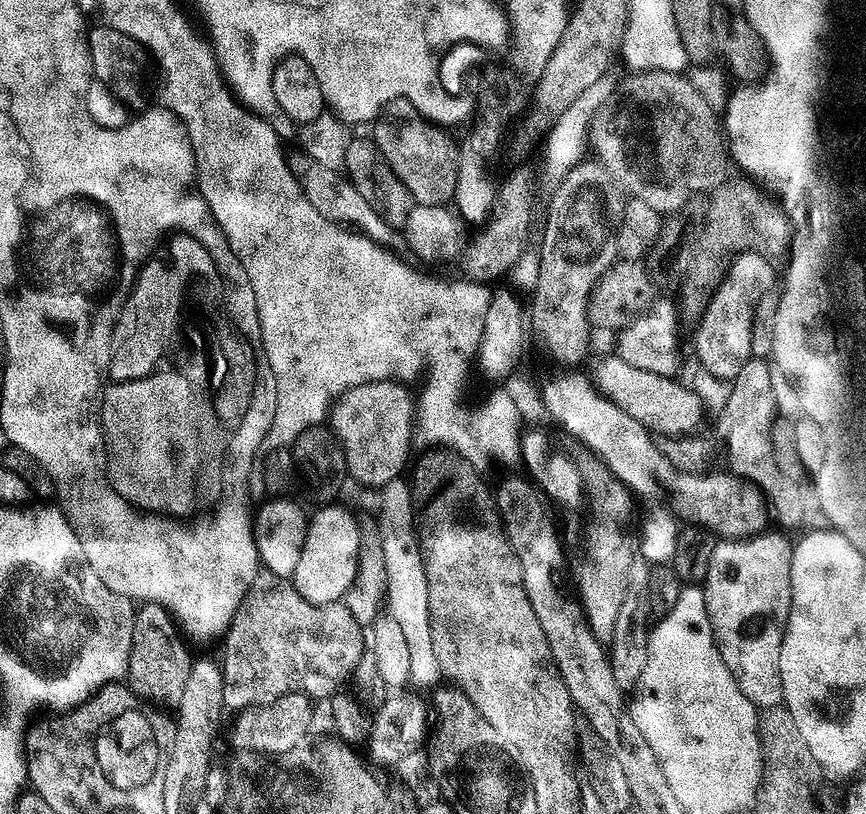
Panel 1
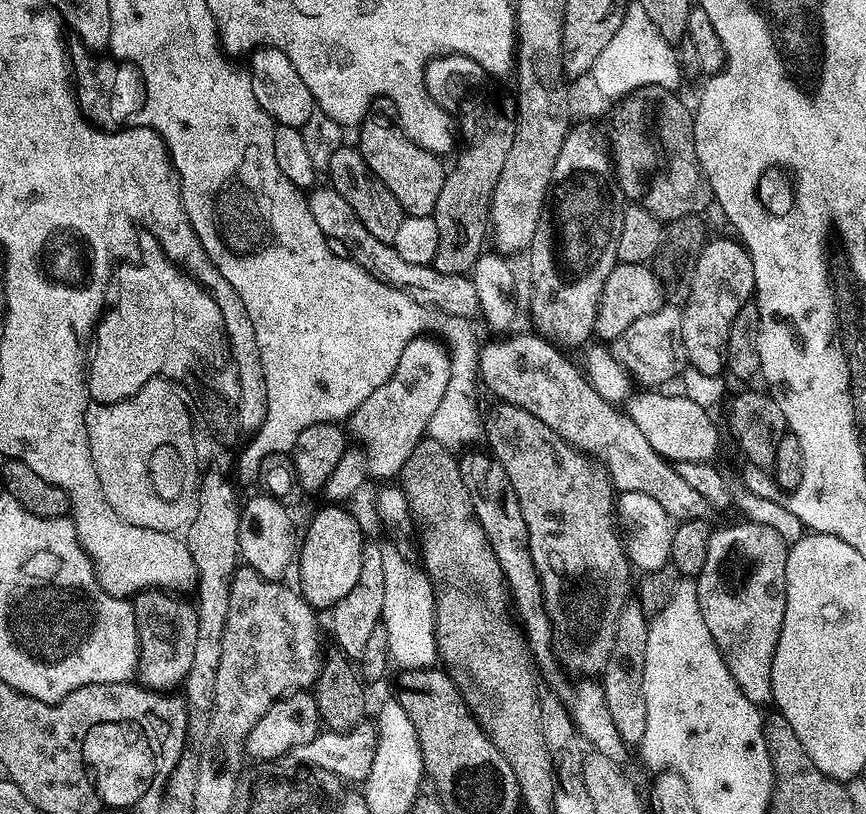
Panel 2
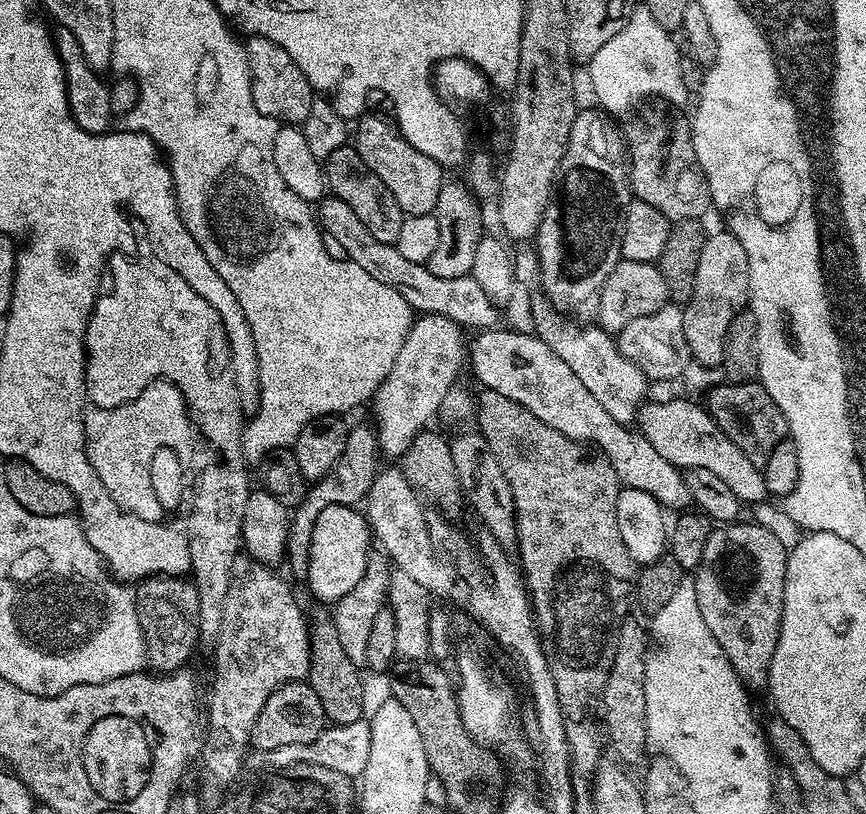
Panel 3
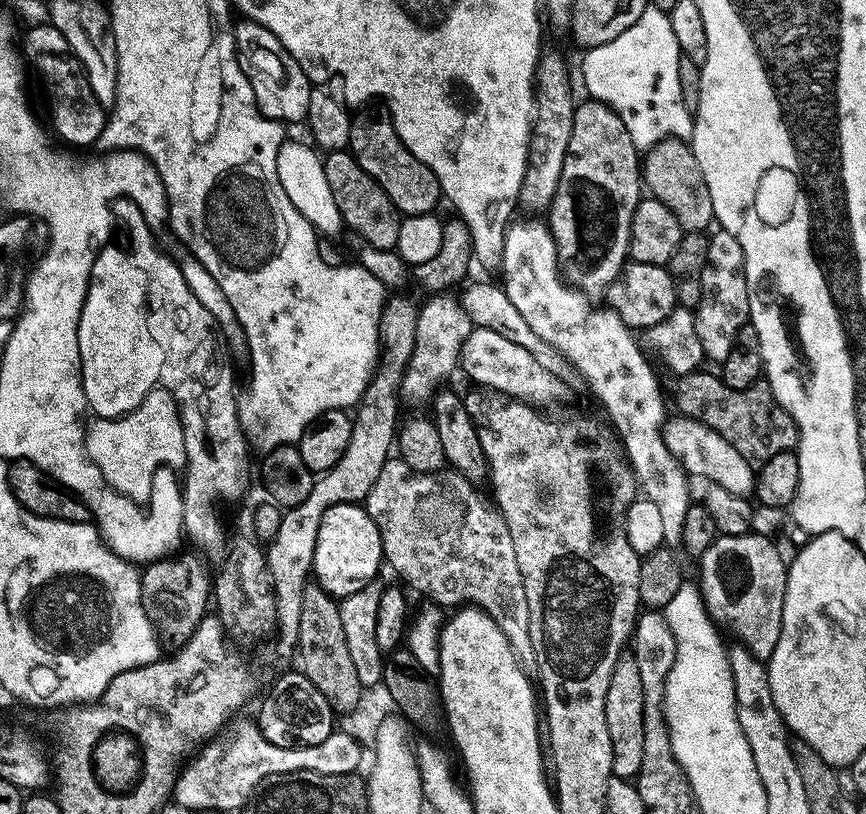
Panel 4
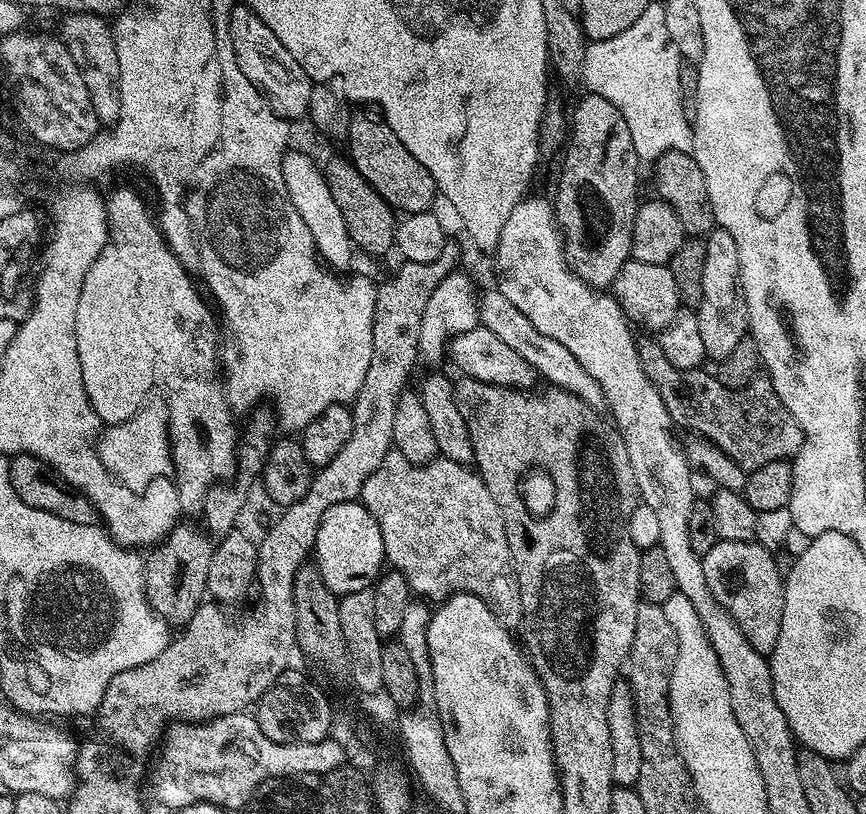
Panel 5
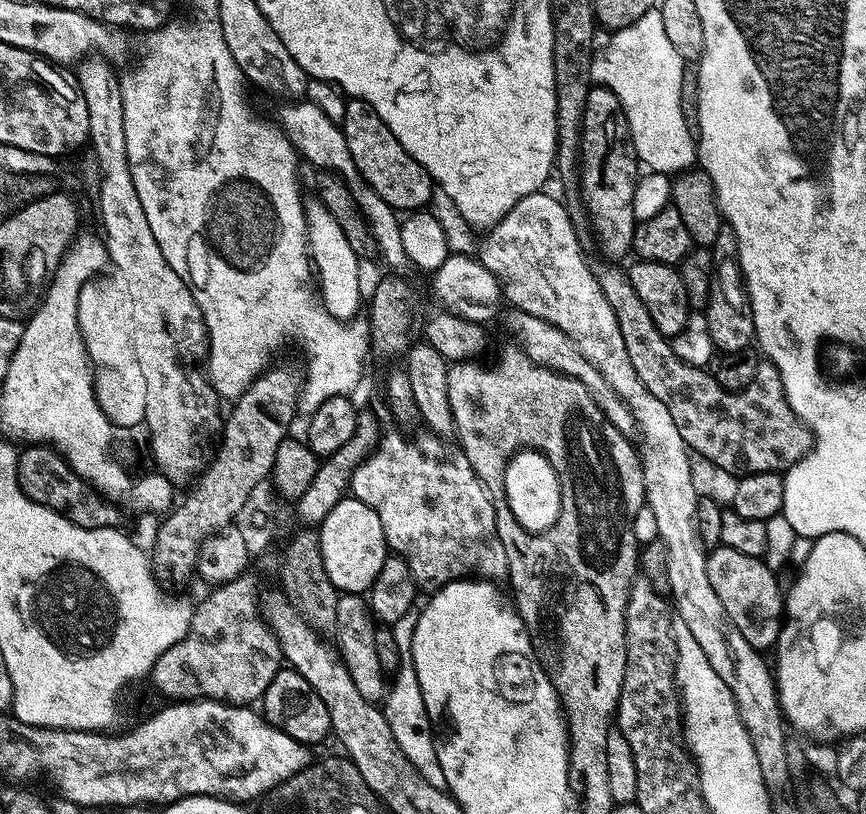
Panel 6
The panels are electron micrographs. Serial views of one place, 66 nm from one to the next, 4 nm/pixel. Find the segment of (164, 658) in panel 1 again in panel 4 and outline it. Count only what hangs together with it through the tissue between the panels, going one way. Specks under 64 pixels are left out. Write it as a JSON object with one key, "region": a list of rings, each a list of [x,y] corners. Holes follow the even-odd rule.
{"region":[[[180,555],[153,560],[140,573],[140,597],[144,613],[164,650],[175,650],[183,646],[194,634],[196,627],[204,621],[210,608],[210,574],[208,576],[204,570],[205,561],[199,555]]]}

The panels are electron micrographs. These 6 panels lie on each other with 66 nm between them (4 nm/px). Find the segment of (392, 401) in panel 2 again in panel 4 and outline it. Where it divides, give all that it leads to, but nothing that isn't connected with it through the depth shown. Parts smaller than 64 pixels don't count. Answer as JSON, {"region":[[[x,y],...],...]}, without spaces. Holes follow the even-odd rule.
{"region":[[[436,294],[423,305],[419,305],[416,313],[416,333],[412,357],[408,359],[408,368],[404,371],[400,383],[399,395],[408,400],[431,401],[436,395],[440,384],[452,371],[457,371],[460,363],[460,351],[471,334],[473,325],[464,313],[459,299],[450,298],[448,294]]]}

